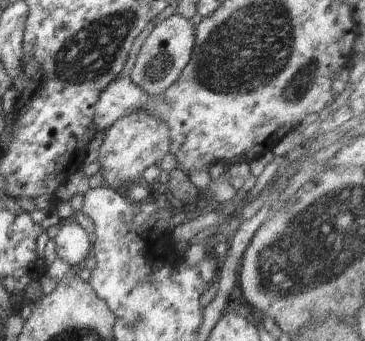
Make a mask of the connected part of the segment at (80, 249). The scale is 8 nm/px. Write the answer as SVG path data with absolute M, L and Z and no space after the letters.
M61 220L57 225L58 233L54 237L56 256L72 266L73 272L78 271L91 252L88 233L76 221Z

